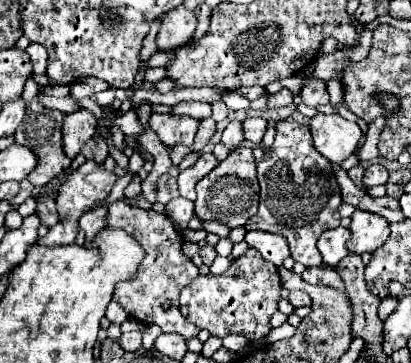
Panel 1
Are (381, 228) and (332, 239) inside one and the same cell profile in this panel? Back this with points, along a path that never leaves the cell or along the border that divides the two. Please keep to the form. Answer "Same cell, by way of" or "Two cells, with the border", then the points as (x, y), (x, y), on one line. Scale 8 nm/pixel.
Two cells, with the border (348, 228), (351, 231), (351, 239), (346, 243), (346, 245), (350, 253)

